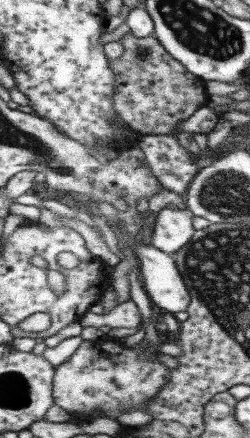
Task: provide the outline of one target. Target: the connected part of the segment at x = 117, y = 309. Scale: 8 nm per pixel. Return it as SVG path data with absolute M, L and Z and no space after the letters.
M131 300L119 303L107 313L94 314L89 310L78 320L82 328L135 328L140 326L141 314Z

